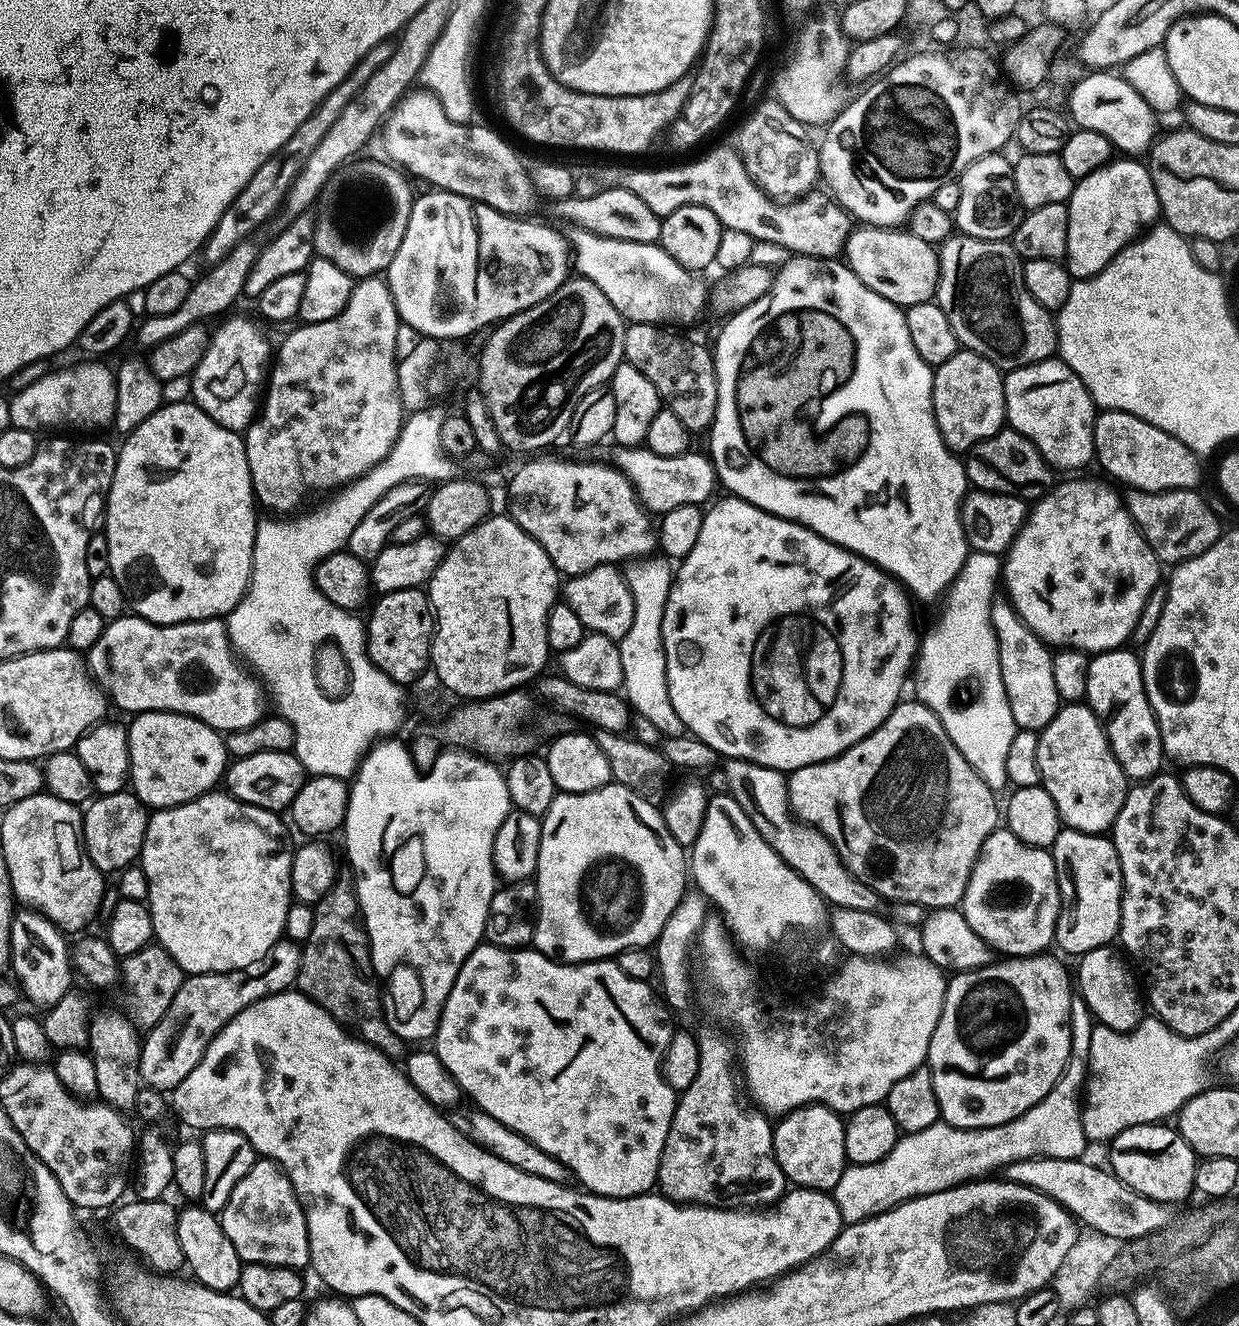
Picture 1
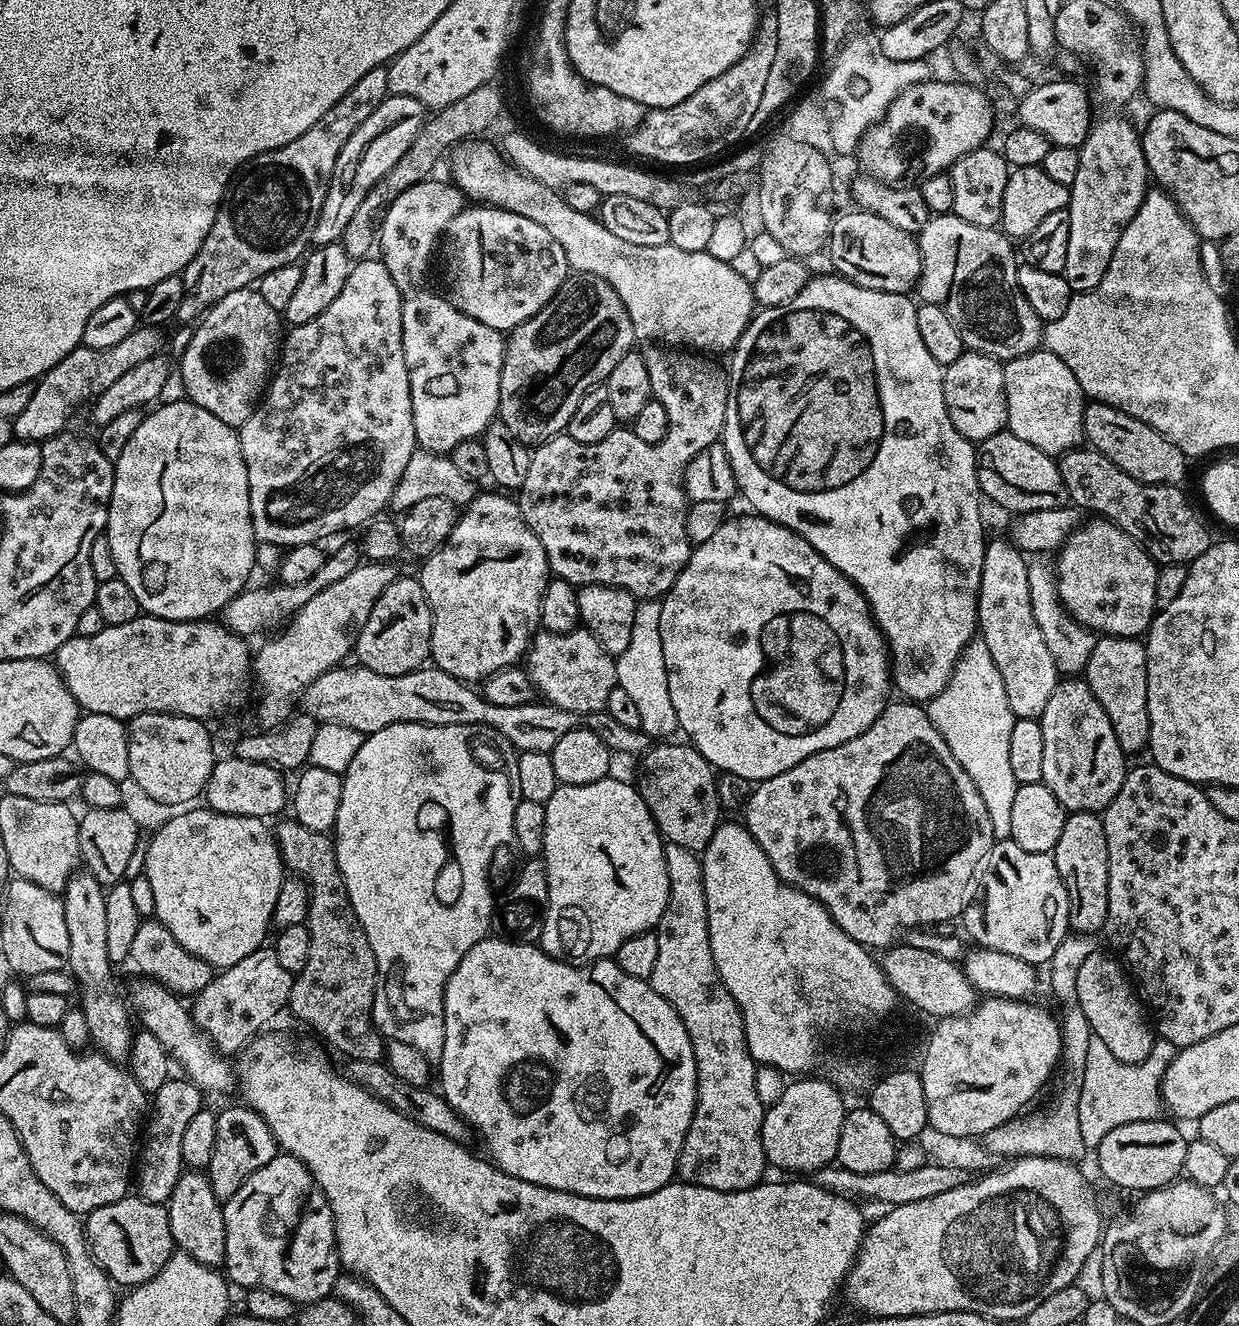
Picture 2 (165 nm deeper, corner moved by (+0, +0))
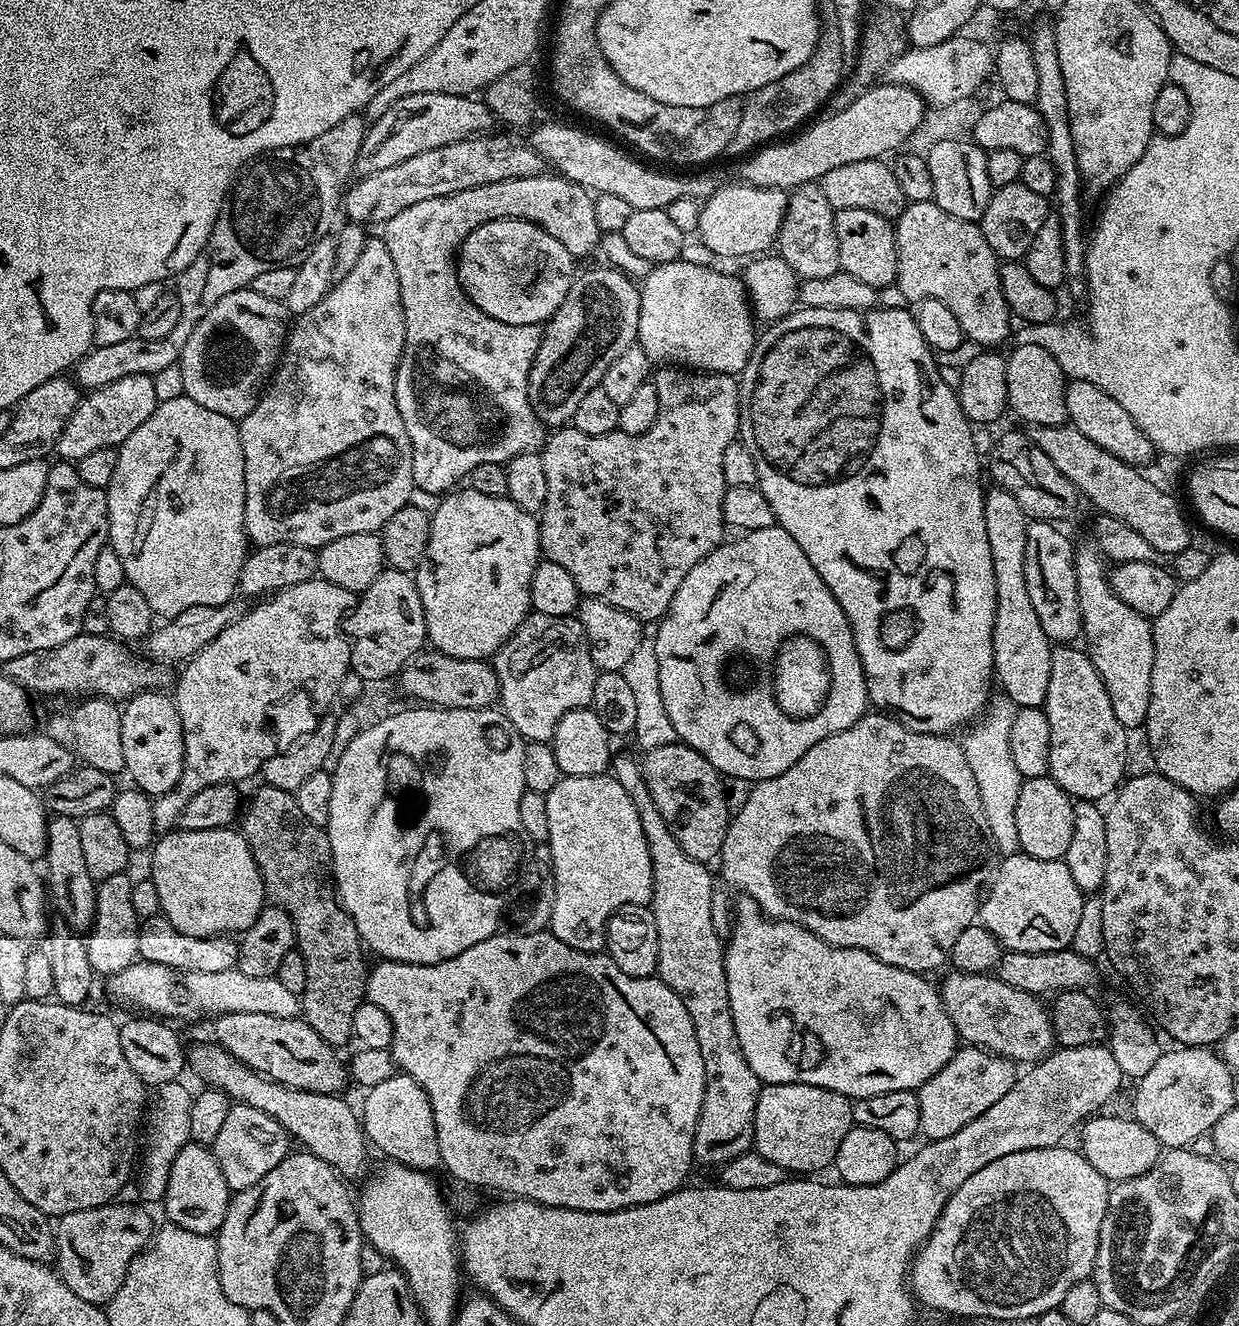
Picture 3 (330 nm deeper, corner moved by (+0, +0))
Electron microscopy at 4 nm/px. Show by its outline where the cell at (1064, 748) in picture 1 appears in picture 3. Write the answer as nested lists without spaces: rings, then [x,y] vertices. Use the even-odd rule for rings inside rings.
[[[1053,647],[1052,661],[1050,662],[1050,686],[1046,686],[1046,698],[1044,699],[1043,710],[1046,714],[1046,718],[1050,722],[1050,766],[1048,767],[1048,775],[1051,776],[1054,782],[1058,782],[1058,786],[1062,786],[1062,790],[1066,790],[1068,795],[1076,800],[1100,802],[1103,801],[1103,796],[1105,796],[1105,798],[1111,797],[1116,789],[1120,787],[1126,776],[1124,767],[1128,764],[1128,736],[1130,736],[1130,732],[1129,729],[1122,726],[1122,722],[1118,722],[1118,718],[1114,714],[1114,706],[1110,706],[1110,694],[1106,694],[1106,686],[1102,686],[1102,678],[1098,674],[1094,662],[1083,647]]]

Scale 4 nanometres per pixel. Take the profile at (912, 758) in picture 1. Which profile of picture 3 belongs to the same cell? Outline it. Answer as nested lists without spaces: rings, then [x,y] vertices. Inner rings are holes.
[[[880,710],[865,714],[857,724],[838,734],[830,734],[830,738],[822,738],[822,742],[810,746],[810,750],[806,750],[790,770],[782,770],[782,774],[774,778],[751,785],[752,793],[737,812],[735,809],[722,842],[718,864],[725,882],[733,884],[747,899],[758,902],[765,916],[794,922],[839,948],[866,950],[890,966],[921,974],[932,974],[935,968],[947,965],[954,942],[958,942],[962,930],[977,919],[982,889],[991,881],[998,867],[996,843],[994,838],[990,838],[990,825],[986,823],[986,813],[982,810],[982,798],[978,798],[978,782],[974,782],[963,747],[952,739],[948,734],[935,736],[916,732],[903,719]]]

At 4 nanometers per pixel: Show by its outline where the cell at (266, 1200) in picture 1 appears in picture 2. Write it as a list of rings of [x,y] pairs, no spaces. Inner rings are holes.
[[[278,1154],[266,1162],[262,1170],[254,1170],[254,1174],[238,1186],[238,1191],[223,1201],[222,1207],[226,1226],[226,1254],[222,1268],[235,1287],[237,1284],[240,1290],[274,1290],[274,1294],[282,1294],[282,1298],[290,1298],[298,1306],[318,1302],[335,1293],[342,1265],[336,1255],[334,1218],[326,1194],[322,1194],[302,1161],[287,1154]]]

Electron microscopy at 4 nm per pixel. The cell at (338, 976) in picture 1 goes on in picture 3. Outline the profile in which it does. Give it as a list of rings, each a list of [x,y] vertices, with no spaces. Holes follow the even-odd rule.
[[[260,786],[260,789],[253,794],[252,801],[250,801],[249,804],[247,801],[246,811],[243,813],[242,819],[239,821],[238,828],[239,831],[244,833],[246,842],[254,854],[254,862],[260,868],[260,876],[264,879],[264,895],[267,903],[273,908],[281,908],[281,910],[292,920],[292,925],[296,931],[295,947],[302,954],[302,958],[306,958],[306,990],[299,996],[302,1018],[327,1044],[341,1046],[340,1044],[346,1043],[347,1040],[351,1041],[353,1039],[352,1027],[354,1026],[354,1014],[366,1000],[364,984],[368,980],[370,968],[367,963],[364,965],[364,952],[366,953],[365,945],[362,943],[358,930],[354,926],[351,914],[349,914],[344,908],[344,905],[341,904],[338,889],[334,883],[332,851],[330,850],[327,831],[325,831],[321,825],[310,822],[310,818],[306,818],[306,814],[302,814],[302,809],[298,807],[298,802],[293,793],[287,792],[286,790],[278,790],[277,788],[269,788],[267,786]]]

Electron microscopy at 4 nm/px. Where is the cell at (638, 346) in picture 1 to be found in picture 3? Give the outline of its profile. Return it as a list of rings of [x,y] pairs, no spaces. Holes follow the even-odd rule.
[[[660,366],[655,369],[654,383],[658,390],[658,418],[646,434],[626,434],[619,430],[610,434],[582,434],[582,430],[571,426],[561,426],[545,439],[540,457],[542,470],[546,470],[546,502],[538,514],[540,525],[540,551],[543,559],[558,562],[574,578],[574,586],[578,586],[581,597],[593,596],[610,602],[610,606],[618,606],[618,610],[626,610],[626,614],[634,614],[642,622],[656,622],[666,614],[674,594],[678,594],[678,586],[682,586],[682,578],[706,558],[719,544],[725,543],[726,525],[722,514],[724,491],[728,489],[726,474],[722,474],[722,457],[726,454],[726,446],[737,443],[740,430],[740,386],[735,376],[727,376],[721,372],[703,370],[685,370],[680,366]]]

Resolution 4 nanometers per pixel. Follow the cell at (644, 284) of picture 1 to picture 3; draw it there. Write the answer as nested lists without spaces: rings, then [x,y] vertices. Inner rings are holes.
[[[687,258],[671,260],[665,264],[655,265],[652,272],[645,278],[644,284],[640,288],[640,321],[638,322],[638,343],[640,347],[646,350],[648,359],[660,366],[683,366],[688,370],[703,370],[706,372],[721,372],[727,376],[739,377],[748,364],[748,359],[752,353],[752,347],[756,345],[758,328],[752,325],[754,313],[749,301],[747,291],[739,279],[732,276],[723,276],[720,272],[715,272],[712,268],[707,268],[704,264],[691,264]]]

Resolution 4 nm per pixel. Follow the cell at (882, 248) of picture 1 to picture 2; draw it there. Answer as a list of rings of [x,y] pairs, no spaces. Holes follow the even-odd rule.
[[[859,210],[844,212],[831,221],[826,246],[833,255],[835,271],[845,280],[870,290],[911,293],[920,278],[920,246],[917,237],[898,230],[891,222]]]

